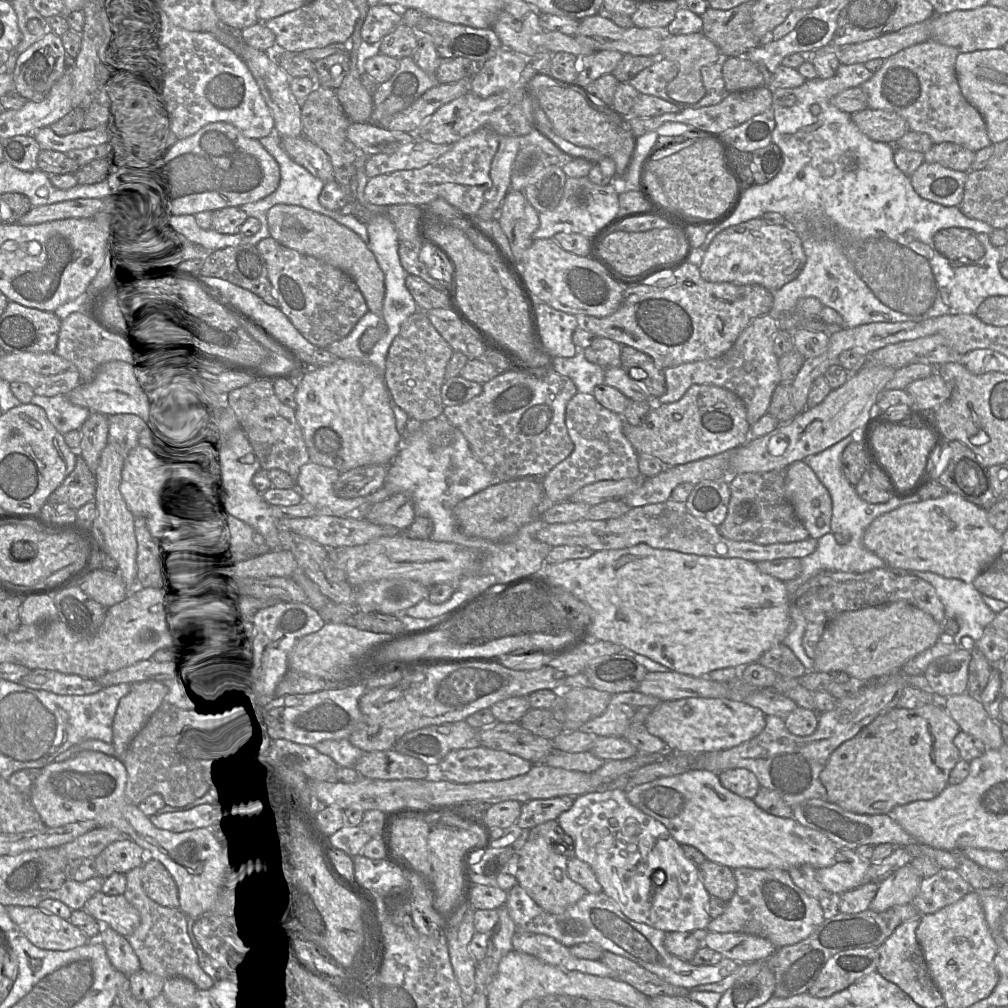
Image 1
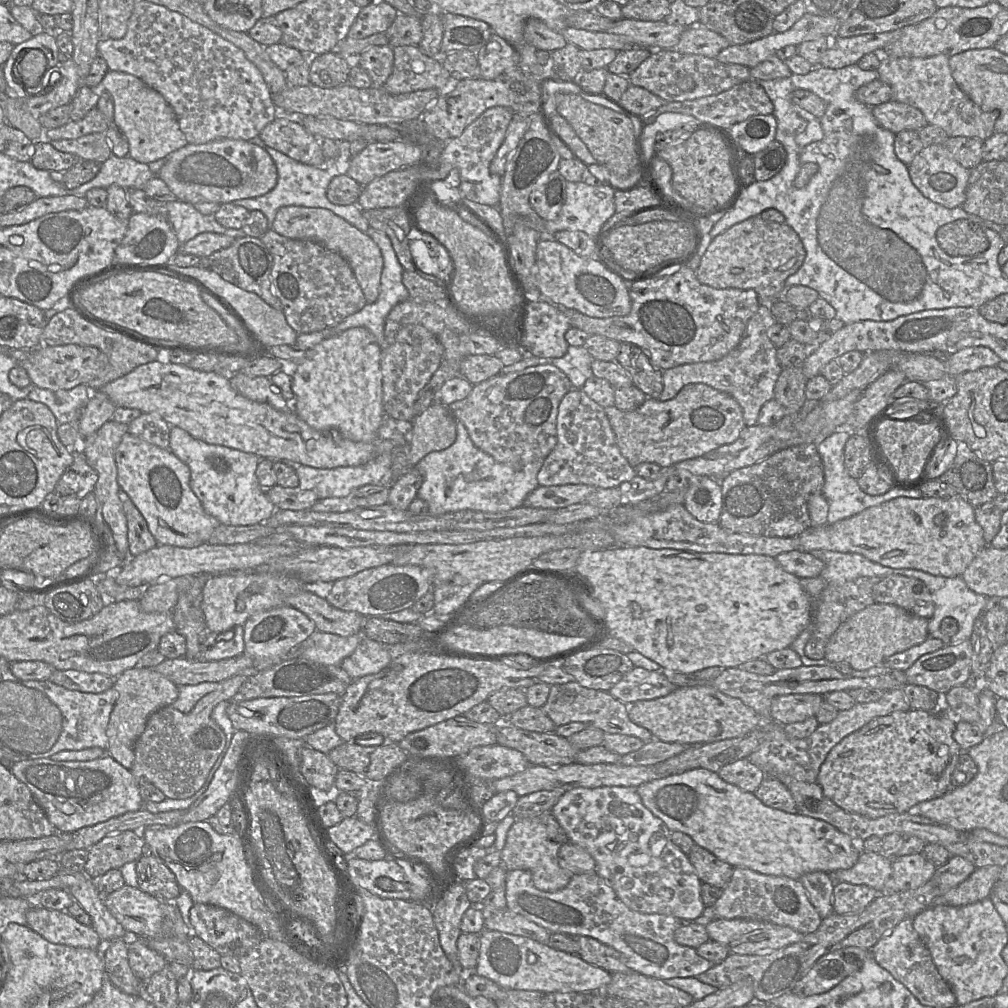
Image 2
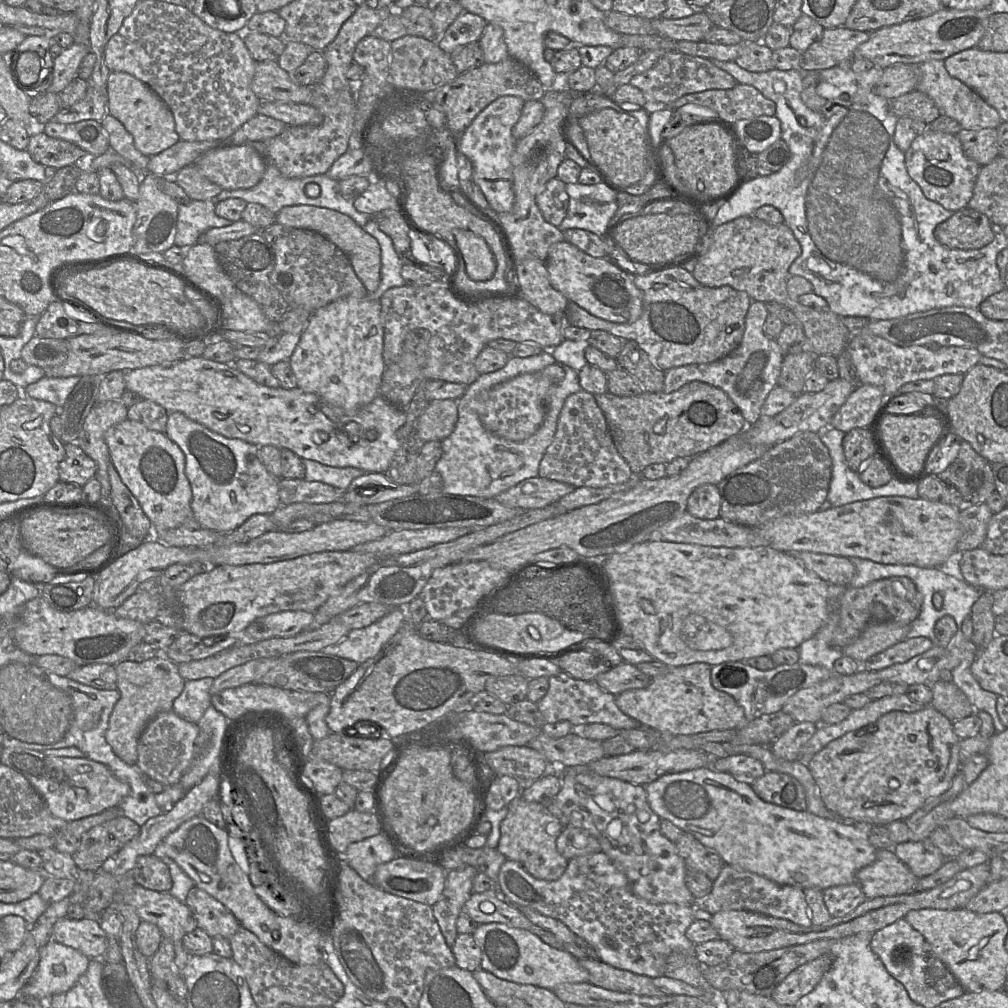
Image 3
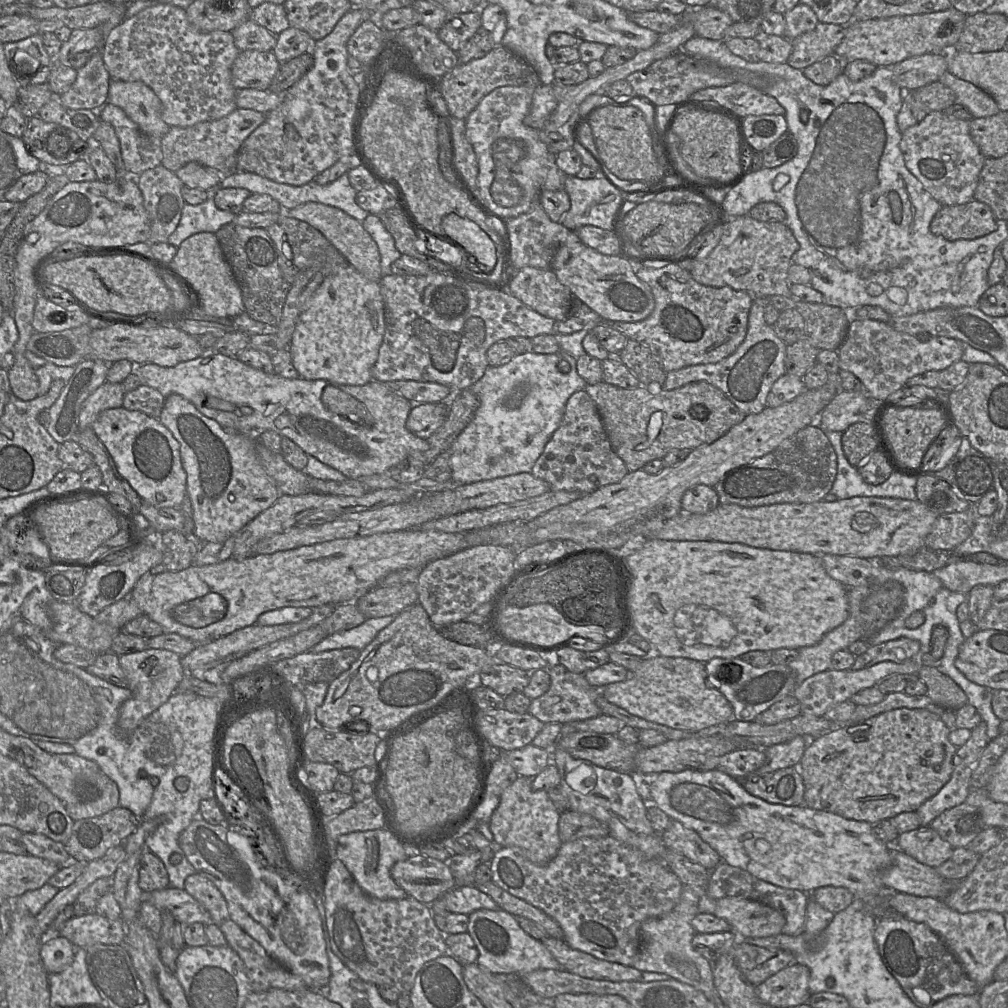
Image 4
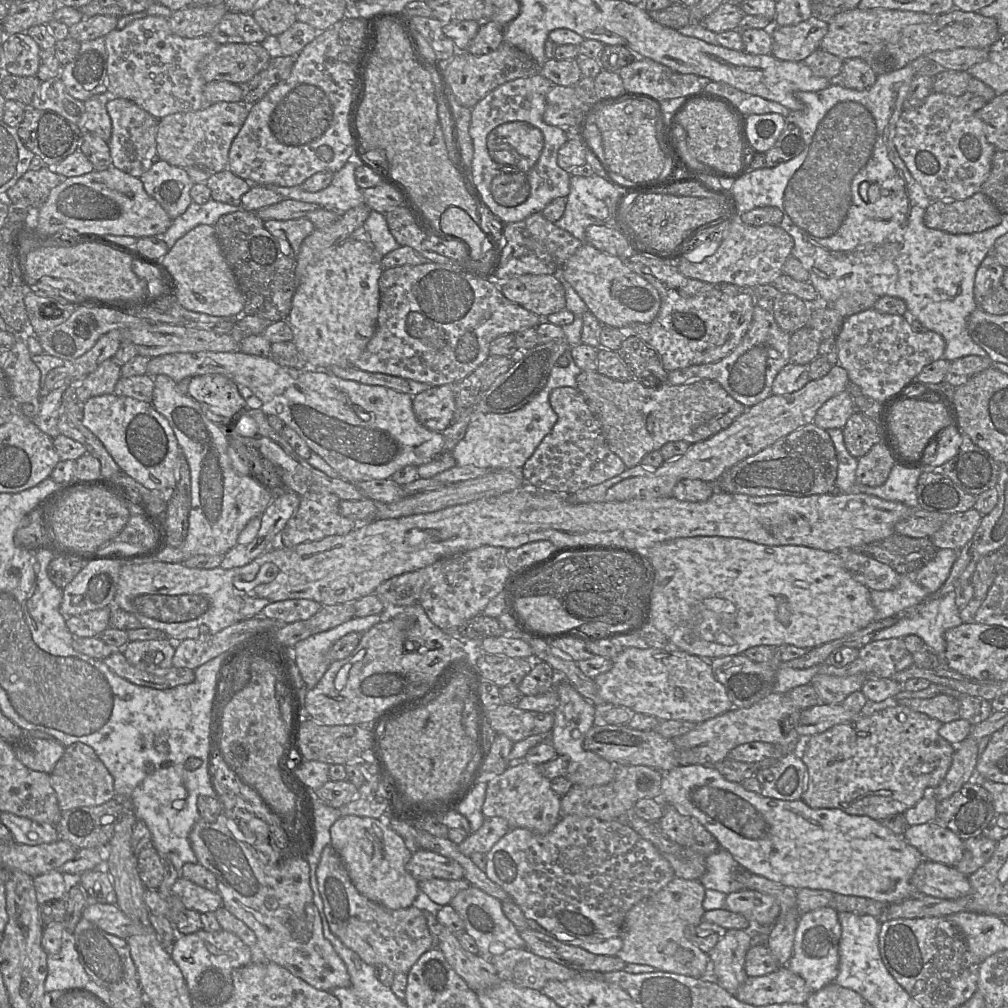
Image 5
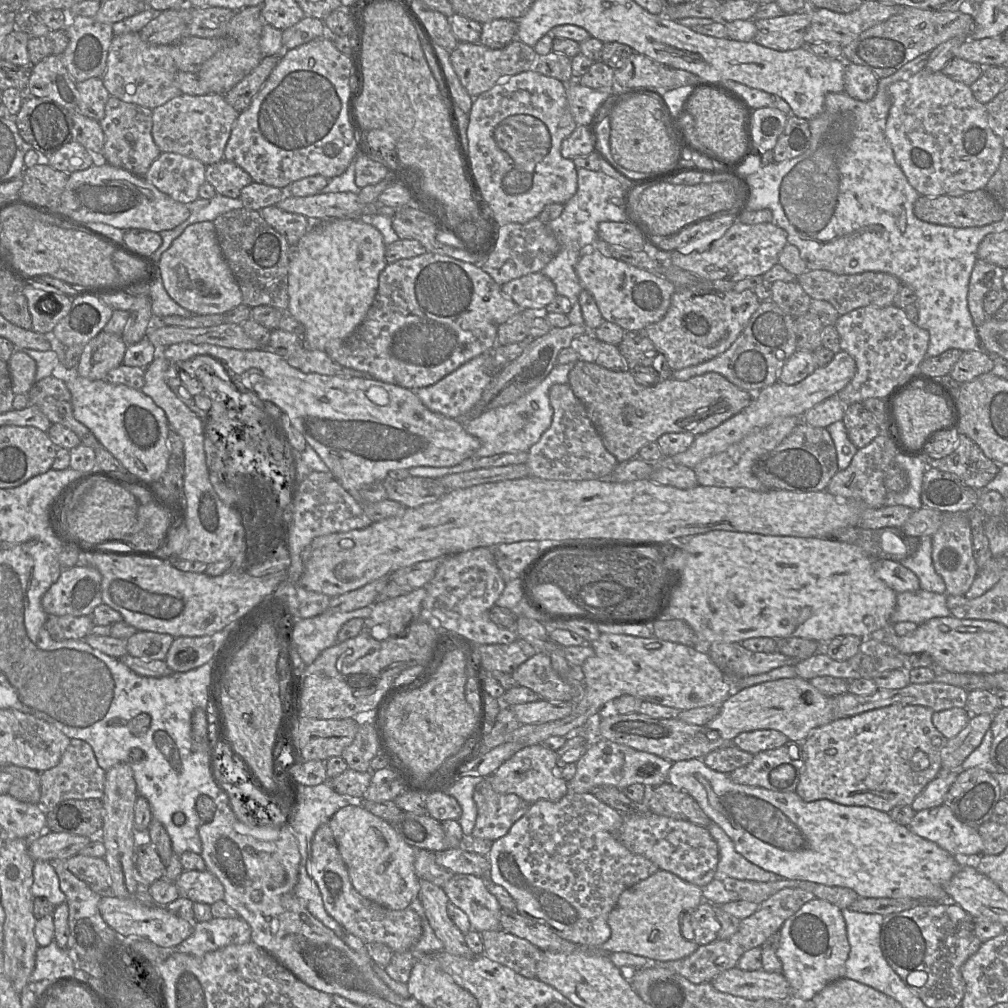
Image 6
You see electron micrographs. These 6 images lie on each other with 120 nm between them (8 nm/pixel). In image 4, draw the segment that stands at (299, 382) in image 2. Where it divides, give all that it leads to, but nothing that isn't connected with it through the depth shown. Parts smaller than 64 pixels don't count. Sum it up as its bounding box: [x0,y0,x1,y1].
[288,265,385,386]

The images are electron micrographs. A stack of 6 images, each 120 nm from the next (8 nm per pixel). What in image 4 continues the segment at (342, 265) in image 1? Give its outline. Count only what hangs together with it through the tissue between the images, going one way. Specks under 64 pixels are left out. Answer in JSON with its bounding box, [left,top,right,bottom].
[282,202,382,282]

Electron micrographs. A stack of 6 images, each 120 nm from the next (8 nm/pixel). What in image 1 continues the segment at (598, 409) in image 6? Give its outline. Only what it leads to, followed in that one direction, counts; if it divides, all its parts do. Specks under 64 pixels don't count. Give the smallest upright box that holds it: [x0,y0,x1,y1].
[623,384,751,467]

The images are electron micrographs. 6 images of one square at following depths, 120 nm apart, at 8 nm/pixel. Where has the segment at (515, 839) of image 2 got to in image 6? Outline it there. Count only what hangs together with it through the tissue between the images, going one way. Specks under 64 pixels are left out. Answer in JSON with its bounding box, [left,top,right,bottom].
[491,744,567,804]

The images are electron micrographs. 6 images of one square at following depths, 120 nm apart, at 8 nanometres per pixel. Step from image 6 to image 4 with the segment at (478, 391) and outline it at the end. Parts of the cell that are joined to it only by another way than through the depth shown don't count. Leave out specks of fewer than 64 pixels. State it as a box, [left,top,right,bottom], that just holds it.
[406,402,446,440]

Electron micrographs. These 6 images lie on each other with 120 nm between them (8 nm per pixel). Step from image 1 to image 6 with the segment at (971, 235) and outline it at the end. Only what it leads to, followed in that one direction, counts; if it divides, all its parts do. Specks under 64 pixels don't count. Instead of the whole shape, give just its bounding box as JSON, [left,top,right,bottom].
[914,189,1005,227]

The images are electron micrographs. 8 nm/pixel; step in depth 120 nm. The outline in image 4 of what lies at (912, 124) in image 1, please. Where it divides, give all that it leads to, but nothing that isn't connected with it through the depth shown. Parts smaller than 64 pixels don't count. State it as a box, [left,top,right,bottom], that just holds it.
[939,71,1001,118]

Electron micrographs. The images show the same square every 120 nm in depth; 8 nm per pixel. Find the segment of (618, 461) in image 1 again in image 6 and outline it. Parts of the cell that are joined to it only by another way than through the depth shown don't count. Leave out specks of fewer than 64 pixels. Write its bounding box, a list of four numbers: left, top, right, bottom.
[528,384,619,481]

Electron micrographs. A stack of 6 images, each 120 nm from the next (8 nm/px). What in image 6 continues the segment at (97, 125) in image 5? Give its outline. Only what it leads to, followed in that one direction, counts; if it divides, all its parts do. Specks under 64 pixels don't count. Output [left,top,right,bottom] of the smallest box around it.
[76,78,110,122]

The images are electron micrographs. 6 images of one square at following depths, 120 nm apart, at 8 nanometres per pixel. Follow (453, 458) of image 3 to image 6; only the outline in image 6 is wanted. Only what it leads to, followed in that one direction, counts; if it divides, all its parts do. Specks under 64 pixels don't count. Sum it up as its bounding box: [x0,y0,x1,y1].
[408,364,574,478]

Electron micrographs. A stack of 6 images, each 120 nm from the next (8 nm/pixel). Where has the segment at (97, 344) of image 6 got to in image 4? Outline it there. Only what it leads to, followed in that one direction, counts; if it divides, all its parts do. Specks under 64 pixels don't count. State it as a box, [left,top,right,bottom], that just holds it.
[79,383,124,431]

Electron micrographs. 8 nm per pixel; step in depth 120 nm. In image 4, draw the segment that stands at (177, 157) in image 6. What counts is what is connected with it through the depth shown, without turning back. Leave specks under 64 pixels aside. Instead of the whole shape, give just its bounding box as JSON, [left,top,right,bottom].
[136,164,185,243]

